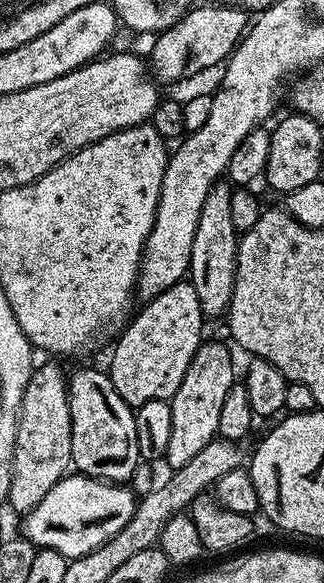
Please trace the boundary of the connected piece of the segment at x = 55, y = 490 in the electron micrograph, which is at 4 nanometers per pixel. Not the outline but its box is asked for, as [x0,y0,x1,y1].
[20,474,138,560]

